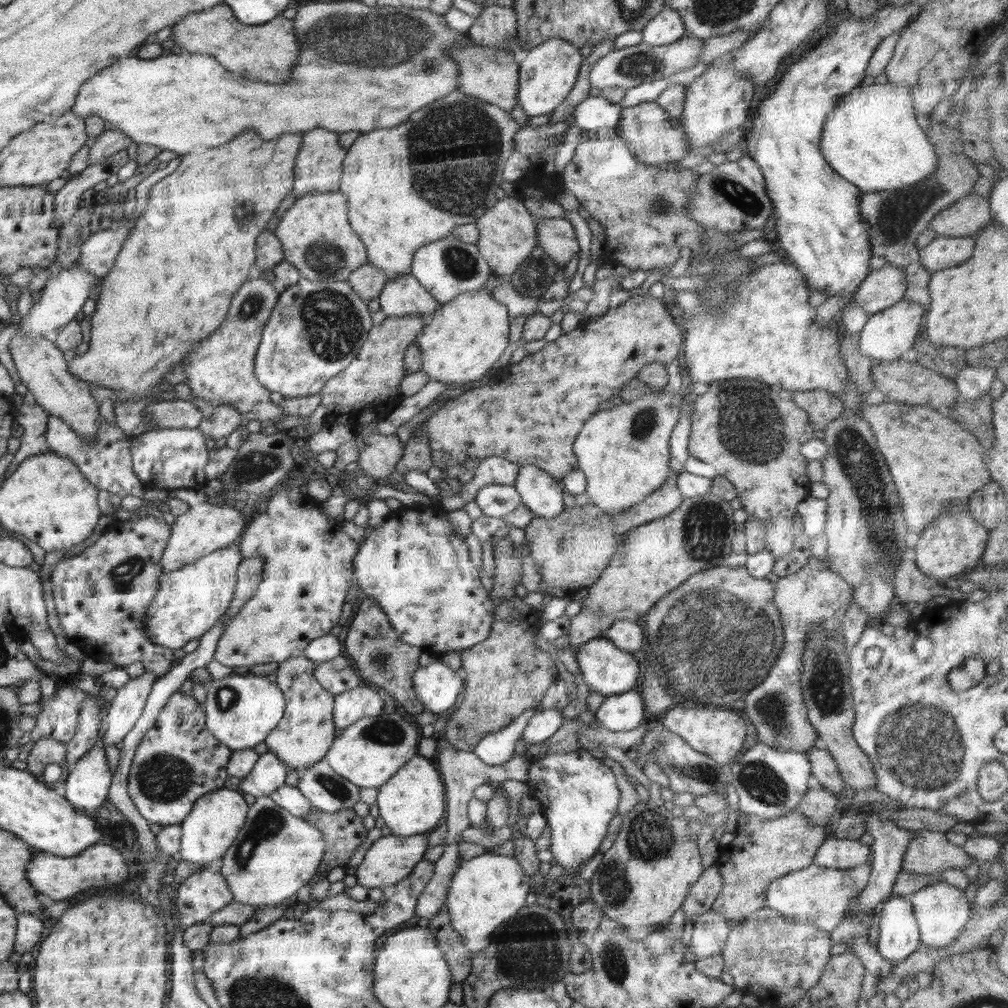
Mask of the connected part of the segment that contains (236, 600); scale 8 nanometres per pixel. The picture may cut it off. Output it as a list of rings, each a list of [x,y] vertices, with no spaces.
[[[263,556],[245,558],[240,563],[237,570],[235,593],[225,613],[225,618],[227,618],[228,621],[232,620],[237,613],[240,612],[240,609],[246,605],[246,602],[256,594],[262,578],[264,563],[265,560]]]

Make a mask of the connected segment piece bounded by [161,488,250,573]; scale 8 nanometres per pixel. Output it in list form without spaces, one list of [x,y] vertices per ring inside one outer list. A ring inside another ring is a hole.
[[[201,488],[181,489],[173,494],[187,502],[189,509],[177,516],[171,525],[171,535],[161,558],[162,573],[174,572],[216,549],[232,544],[238,536],[241,536],[242,531],[246,528],[246,522],[250,520],[250,517],[244,517],[232,503],[220,506],[208,503],[207,496]]]

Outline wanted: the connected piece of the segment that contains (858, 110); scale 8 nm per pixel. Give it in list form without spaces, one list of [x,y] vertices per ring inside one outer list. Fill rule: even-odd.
[[[894,82],[870,86],[860,84],[845,94],[826,117],[821,135],[821,153],[842,178],[855,184],[862,193],[915,185],[935,171],[938,156],[935,147],[928,142],[927,134],[916,123],[910,88]]]

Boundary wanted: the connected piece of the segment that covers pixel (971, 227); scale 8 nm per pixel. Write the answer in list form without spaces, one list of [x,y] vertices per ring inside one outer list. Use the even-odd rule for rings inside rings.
[[[971,192],[936,214],[928,228],[942,237],[967,237],[975,236],[991,223],[989,197]]]

